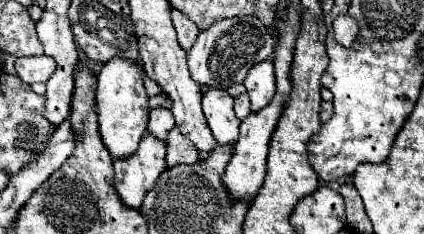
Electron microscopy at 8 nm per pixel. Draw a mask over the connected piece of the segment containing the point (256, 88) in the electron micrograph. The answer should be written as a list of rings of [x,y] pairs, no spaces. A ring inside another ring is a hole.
[[[266,59],[250,69],[250,73],[244,79],[252,113],[264,109],[268,103],[272,103],[276,95],[276,81],[274,81],[274,65],[272,59]]]

